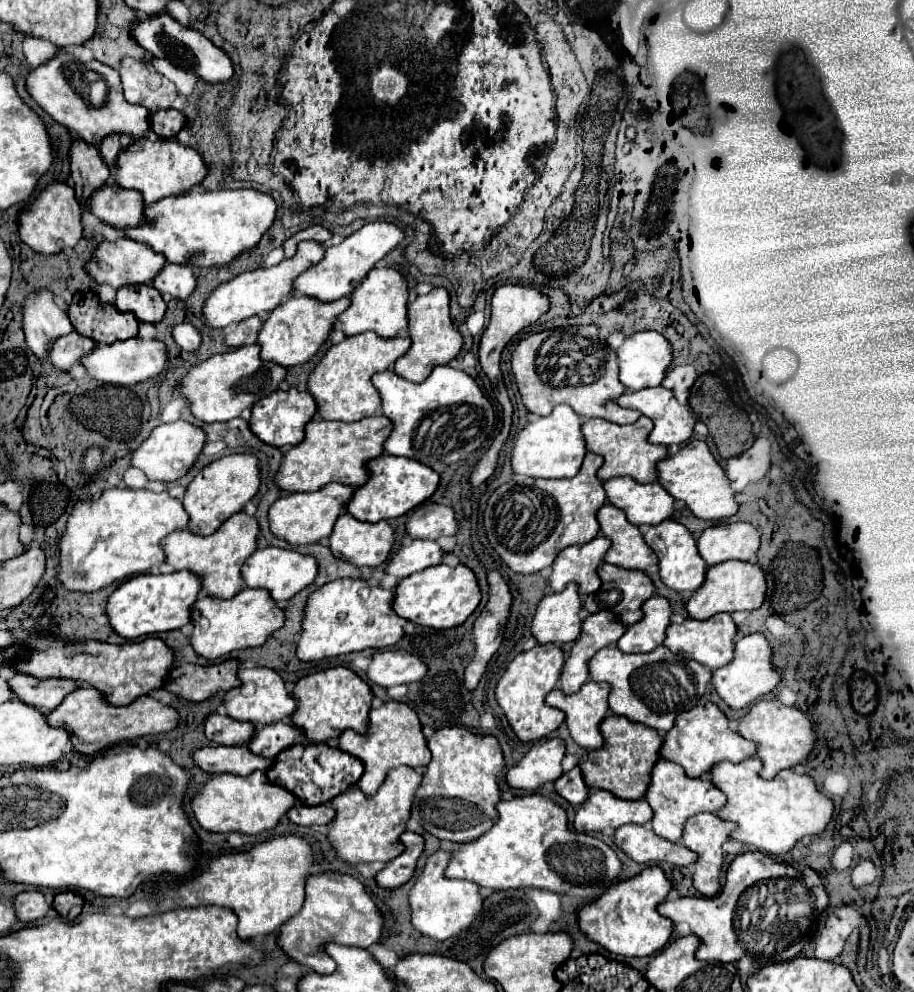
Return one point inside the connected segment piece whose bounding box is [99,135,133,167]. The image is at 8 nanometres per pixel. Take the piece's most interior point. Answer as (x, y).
(114, 145)

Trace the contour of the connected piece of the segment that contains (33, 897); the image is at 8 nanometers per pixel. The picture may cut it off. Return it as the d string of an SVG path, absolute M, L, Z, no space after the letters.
M25 891L15 897L15 911L21 923L33 925L47 915L49 905L41 891Z

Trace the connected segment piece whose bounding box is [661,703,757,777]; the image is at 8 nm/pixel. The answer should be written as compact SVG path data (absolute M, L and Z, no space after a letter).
M715 703L697 705L691 711L681 713L673 729L665 733L663 739L665 741L661 747L661 757L679 763L685 769L687 777L701 777L703 773L709 773L715 763L721 763L721 761L739 763L757 753L757 745L753 741L743 739L737 731L729 729L729 719Z

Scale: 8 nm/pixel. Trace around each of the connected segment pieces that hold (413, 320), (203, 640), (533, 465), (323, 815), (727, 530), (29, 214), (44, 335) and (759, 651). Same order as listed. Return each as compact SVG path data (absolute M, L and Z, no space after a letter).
M435 287L431 293L421 295L413 303L409 303L409 335L413 339L413 345L411 345L409 353L405 353L395 363L395 373L407 381L423 383L423 379L429 377L429 373L435 369L435 365L447 365L461 353L463 337L451 321L447 289Z
M251 587L243 589L231 599L203 595L195 601L191 613L193 613L193 625L195 625L195 631L191 635L191 645L199 655L211 661L237 649L263 645L265 639L271 637L271 633L275 633L277 629L281 629L285 623L285 611L277 607L269 591L251 589Z
M557 405L551 415L529 423L515 439L511 465L517 475L535 479L571 479L579 473L587 455L587 443L581 433L583 419L569 405Z
M297 805L287 815L297 825L329 825L335 819L335 809L331 805L317 805L317 807Z
M751 523L715 525L703 531L697 547L707 565L717 565L727 559L751 561L759 549L759 531Z
M51 183L29 205L29 209L21 213L21 217L19 217L19 237L35 253L43 253L43 255L63 253L65 249L73 249L83 239L81 215L83 215L83 211L81 211L81 205L75 197L75 191L65 183Z
M49 291L31 293L23 307L23 331L29 349L39 361L49 361L53 341L75 331L69 315L59 309Z
M751 633L745 635L741 641L735 643L735 657L731 665L713 671L711 683L715 685L717 693L723 697L723 701L731 709L743 709L755 699L769 695L771 691L777 689L777 685L783 681L783 673L779 667L773 663L773 647L769 645L767 637L763 633Z

